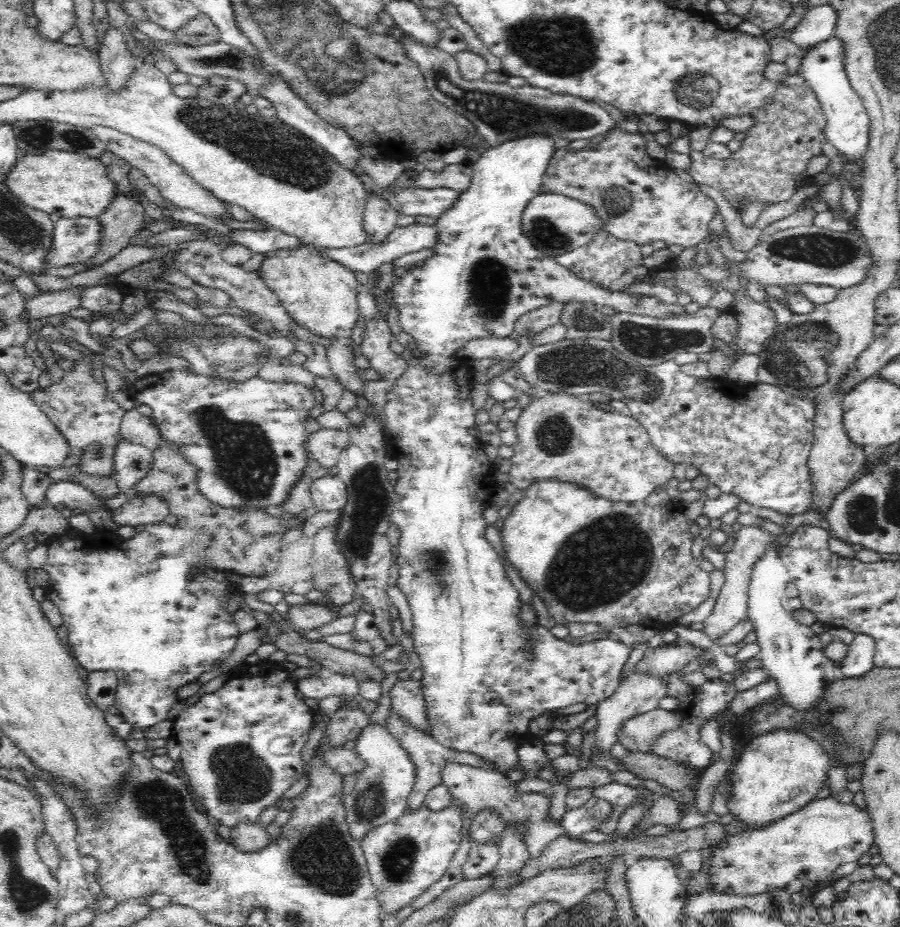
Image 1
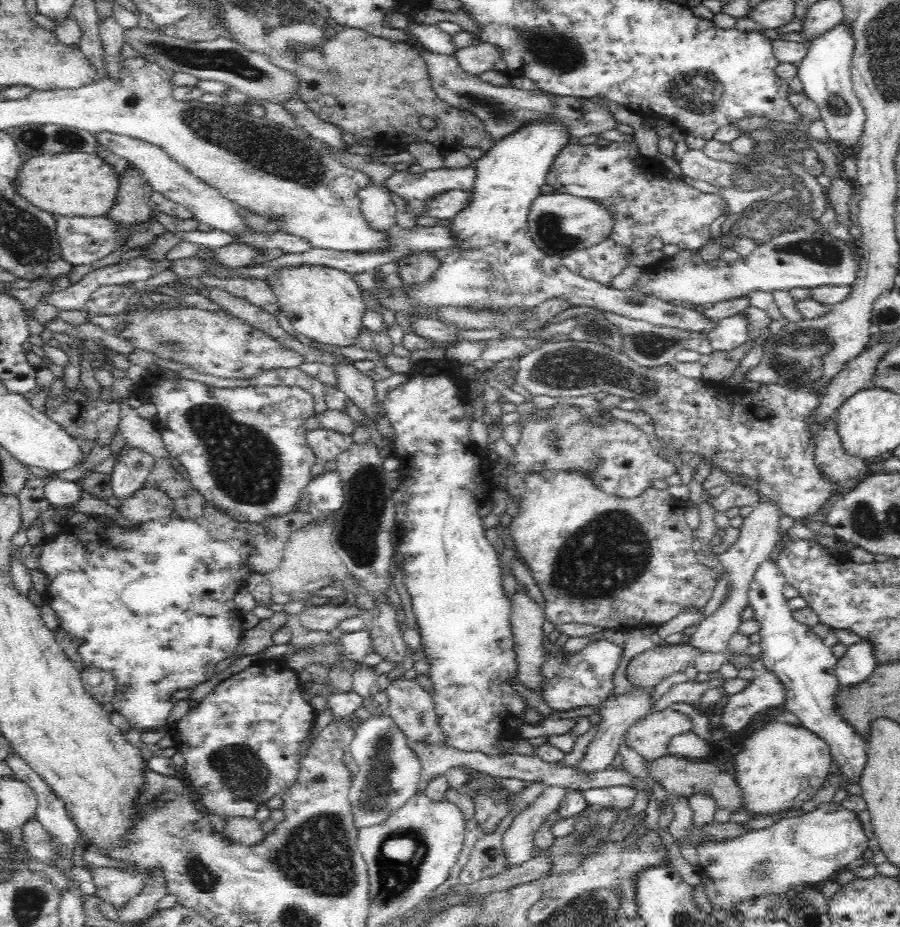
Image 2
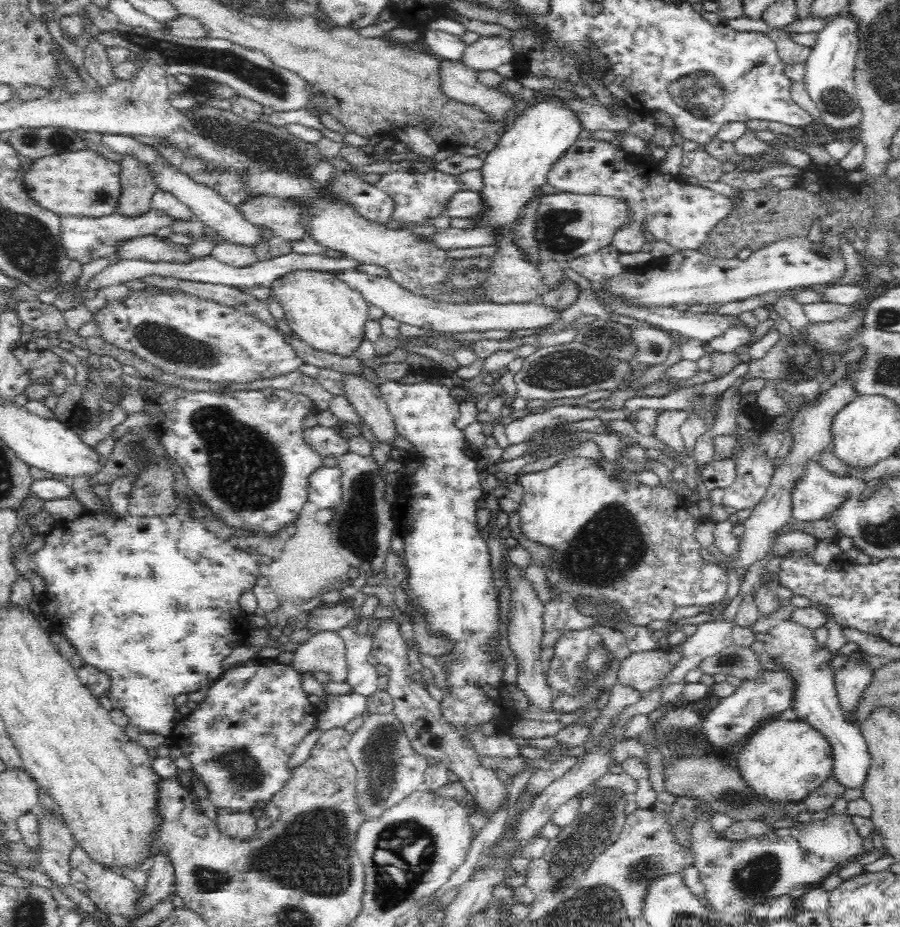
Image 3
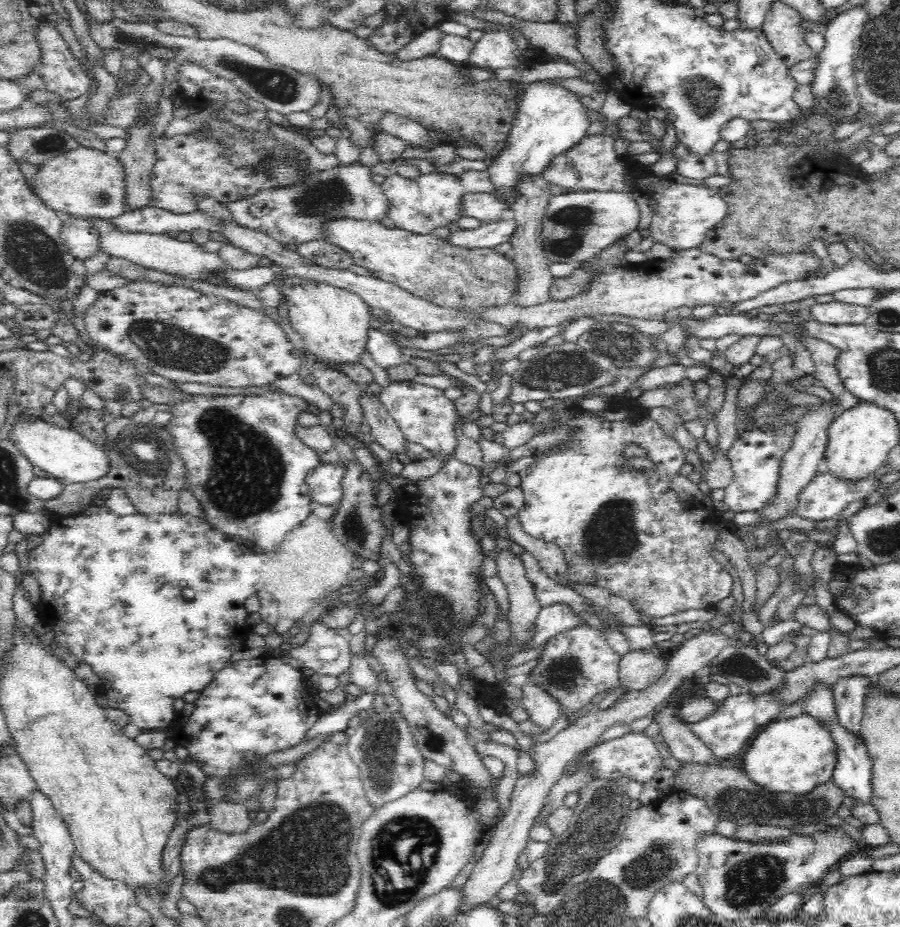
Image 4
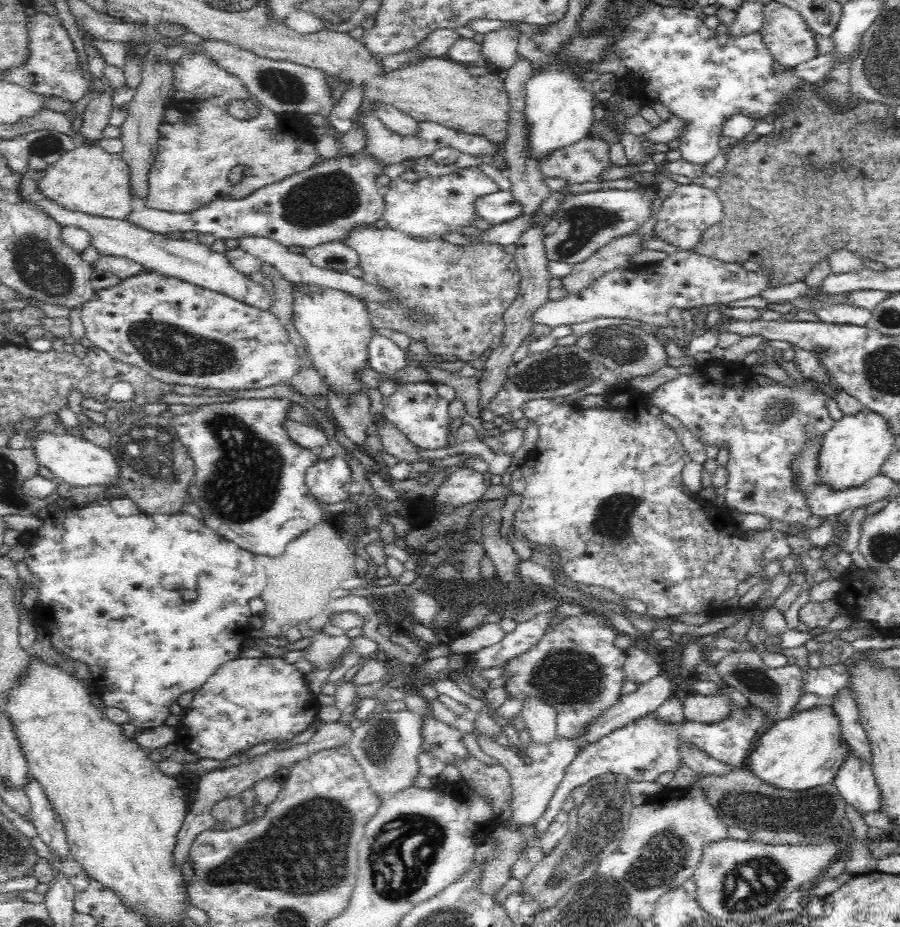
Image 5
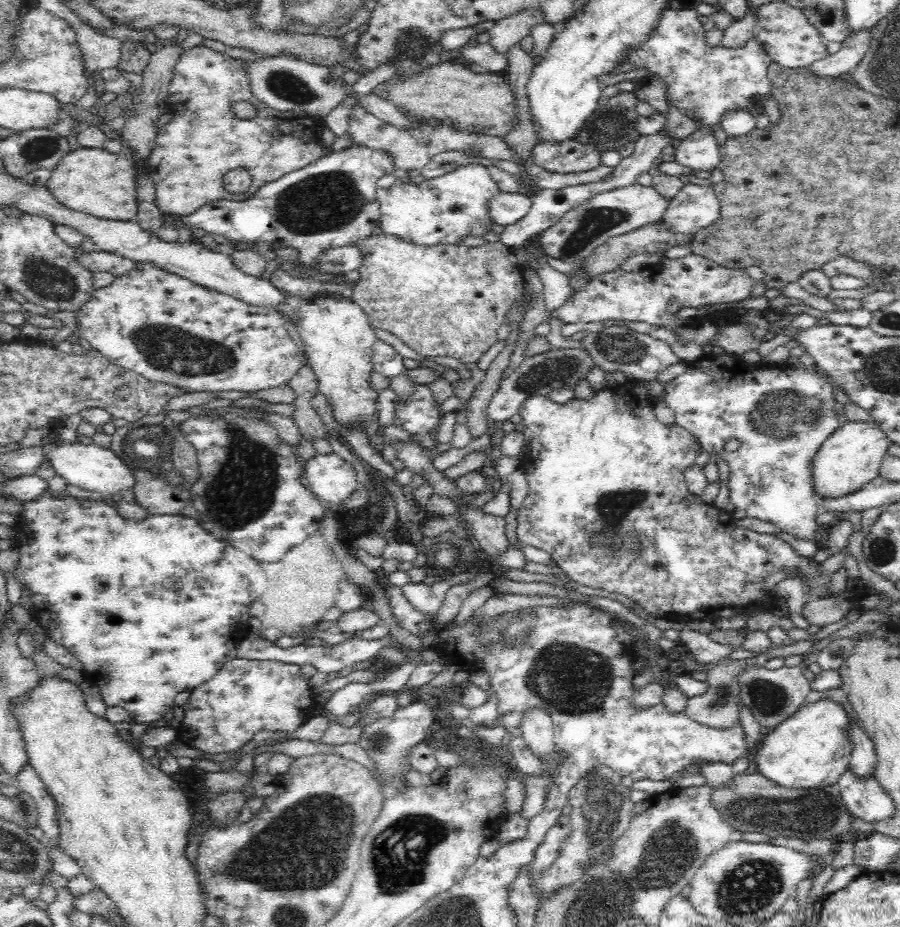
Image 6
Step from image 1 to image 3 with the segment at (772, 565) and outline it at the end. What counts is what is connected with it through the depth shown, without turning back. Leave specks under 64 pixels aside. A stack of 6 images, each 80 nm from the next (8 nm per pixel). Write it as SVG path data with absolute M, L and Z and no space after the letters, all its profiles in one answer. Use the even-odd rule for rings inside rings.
M766 564L764 565L764 568L762 568L762 572L760 572L760 578L758 578L758 581L754 583L751 594L753 602L756 604L756 607L758 608L758 617L759 618L768 618L768 622L770 622L770 626L768 626L768 630L766 630L766 640L764 640L764 650L766 654L770 654L772 656L772 662L774 664L778 664L778 668L780 668L780 671L782 673L785 673L788 675L788 678L791 680L791 683L793 684L792 687L792 698L790 703L790 708L796 712L797 720L803 721L804 723L808 724L810 726L810 729L816 730L818 734L820 734L831 746L831 755L833 758L833 773L834 777L844 785L844 788L856 788L861 790L861 786L864 784L864 779L866 778L866 773L871 761L870 753L868 752L867 743L865 742L865 739L863 738L861 728L858 725L854 725L853 723L849 722L846 718L846 715L842 713L842 707L840 707L840 701L839 701L839 694L838 691L836 691L836 685L834 682L835 678L835 670L833 670L833 661L835 660L835 655L826 647L820 646L818 644L818 640L814 638L815 632L813 632L811 629L808 629L807 627L801 626L799 623L793 622L790 620L784 620L782 616L780 616L780 608L782 608L783 602L781 602L781 599L779 598L779 595L776 594L776 584L772 586L772 582L774 582L774 576L776 574L772 574L772 570L768 570L766 568Z

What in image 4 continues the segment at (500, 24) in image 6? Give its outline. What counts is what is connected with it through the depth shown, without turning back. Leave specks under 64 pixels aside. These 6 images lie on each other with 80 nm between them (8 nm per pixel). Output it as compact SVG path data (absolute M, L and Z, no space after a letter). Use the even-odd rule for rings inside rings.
M502 30L485 32L470 49L467 62L469 67L497 70L508 66L517 67L524 62L517 44L510 33Z

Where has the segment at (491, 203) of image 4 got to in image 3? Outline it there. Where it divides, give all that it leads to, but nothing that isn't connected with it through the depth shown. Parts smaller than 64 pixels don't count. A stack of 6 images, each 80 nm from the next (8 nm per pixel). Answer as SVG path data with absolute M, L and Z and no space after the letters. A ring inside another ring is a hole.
M458 191L444 204L441 214L453 218L451 226L457 229L470 229L468 217L478 214L483 209L479 193L473 191Z

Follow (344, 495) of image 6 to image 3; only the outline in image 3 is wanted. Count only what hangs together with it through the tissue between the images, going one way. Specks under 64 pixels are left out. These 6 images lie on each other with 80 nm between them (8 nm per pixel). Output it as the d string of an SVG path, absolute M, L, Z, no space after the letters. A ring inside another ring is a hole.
M322 466L309 478L307 500L320 510L333 510L341 504L341 470Z

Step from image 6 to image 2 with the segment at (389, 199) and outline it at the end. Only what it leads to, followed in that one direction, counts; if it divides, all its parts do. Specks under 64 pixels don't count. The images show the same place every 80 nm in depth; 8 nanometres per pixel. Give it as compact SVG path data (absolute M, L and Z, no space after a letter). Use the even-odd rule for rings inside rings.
M474 166L466 168L429 169L422 174L410 174L408 171L396 172L386 187L398 194L406 202L406 213L414 218L421 216L423 202L432 195L460 190L470 192L476 180Z

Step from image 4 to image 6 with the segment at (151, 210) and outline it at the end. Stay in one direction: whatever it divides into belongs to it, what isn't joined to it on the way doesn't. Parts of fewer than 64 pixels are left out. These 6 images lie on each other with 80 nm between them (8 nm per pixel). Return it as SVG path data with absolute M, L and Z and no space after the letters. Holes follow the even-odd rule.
M356 146L349 150L344 150L340 153L332 153L330 155L321 156L316 162L312 162L305 166L304 169L296 170L295 172L286 174L282 179L276 180L275 182L270 182L268 185L262 186L256 193L254 193L250 198L240 199L239 201L233 201L228 199L220 199L215 201L207 201L203 204L196 212L187 215L172 216L172 215L160 215L159 224L162 226L172 226L172 228L180 228L184 226L186 230L192 230L192 228L198 228L198 230L204 230L206 234L224 236L226 241L237 241L240 243L250 243L250 242L266 242L275 248L282 249L291 247L299 251L298 260L302 263L308 263L312 265L314 258L328 250L328 248L336 248L336 246L354 246L356 240L360 240L360 237L365 237L366 235L372 234L374 228L379 225L380 218L380 203L377 198L377 181L384 177L385 175L390 175L395 170L395 166L392 164L391 159L388 159L386 153L376 153L367 147Z

